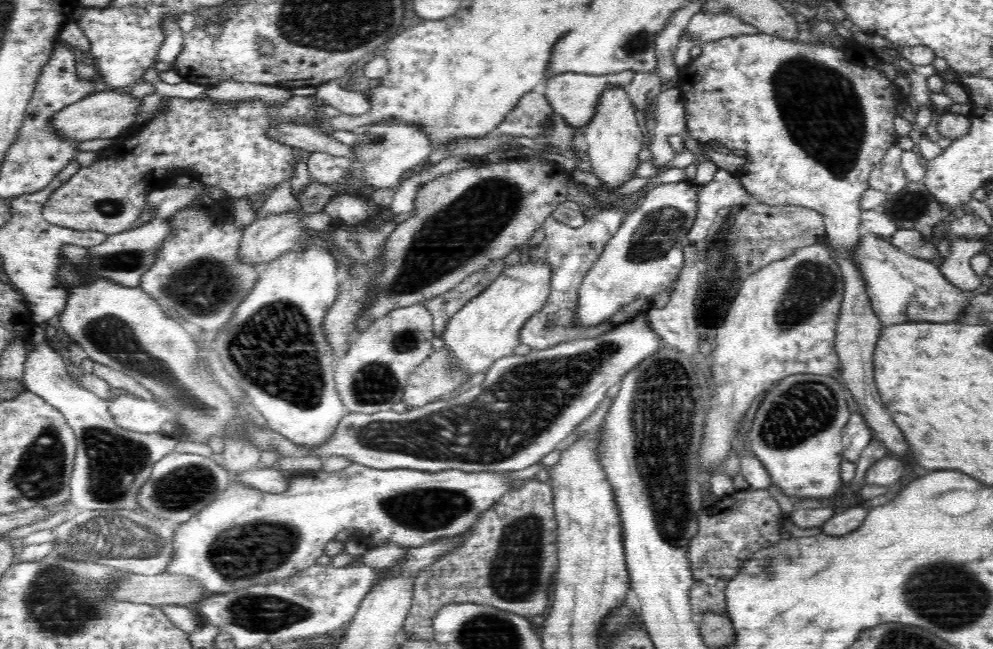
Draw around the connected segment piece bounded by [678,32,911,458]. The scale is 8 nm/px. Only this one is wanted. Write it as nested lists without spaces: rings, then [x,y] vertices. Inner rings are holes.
[[[762,32],[760,34],[742,34],[742,36],[726,36],[726,38],[720,38],[720,40],[712,40],[712,42],[700,44],[689,64],[681,69],[680,76],[678,77],[678,88],[681,93],[681,101],[684,102],[685,119],[687,120],[685,133],[690,135],[691,139],[698,141],[698,143],[719,142],[722,146],[735,150],[736,153],[742,154],[747,158],[747,162],[741,166],[735,175],[738,177],[742,187],[748,191],[748,195],[753,198],[753,202],[760,202],[769,206],[804,206],[816,210],[816,212],[819,212],[824,217],[825,238],[828,239],[831,254],[835,254],[834,260],[838,263],[838,267],[840,267],[842,281],[844,281],[844,296],[840,308],[835,340],[835,349],[841,366],[840,382],[852,393],[854,400],[857,402],[857,412],[864,417],[866,424],[872,429],[872,438],[880,441],[888,450],[893,452],[894,456],[900,458],[901,456],[906,456],[906,453],[911,454],[911,450],[909,450],[909,446],[904,436],[902,436],[902,431],[888,414],[888,408],[880,398],[873,373],[874,349],[876,349],[880,332],[882,332],[884,326],[871,307],[871,300],[869,299],[863,278],[861,278],[860,271],[853,261],[853,248],[862,236],[859,231],[862,212],[860,197],[864,194],[865,190],[868,190],[872,169],[881,163],[888,148],[896,145],[899,137],[895,134],[896,126],[894,126],[895,116],[898,115],[896,107],[899,104],[907,104],[906,97],[902,96],[896,85],[883,74],[881,70],[882,64],[882,61],[871,52],[871,48],[866,48],[864,45],[860,46],[857,43],[840,50],[834,46],[824,45],[819,42],[813,44],[806,43],[806,41],[800,42],[800,40],[784,40],[783,38],[770,36]]]

